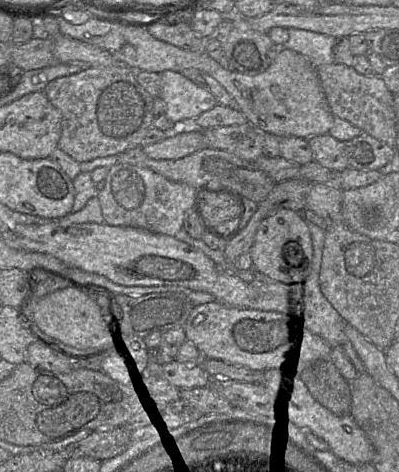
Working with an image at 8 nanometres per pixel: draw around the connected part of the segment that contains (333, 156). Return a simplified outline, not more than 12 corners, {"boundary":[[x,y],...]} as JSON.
{"boundary":[[331,135],[307,139],[313,160],[342,172],[345,144]]}

